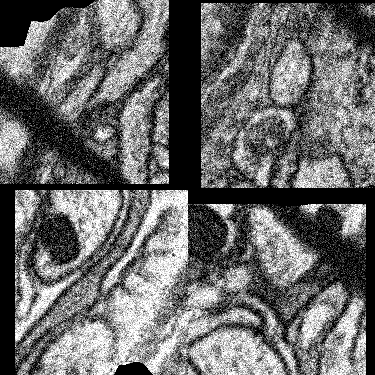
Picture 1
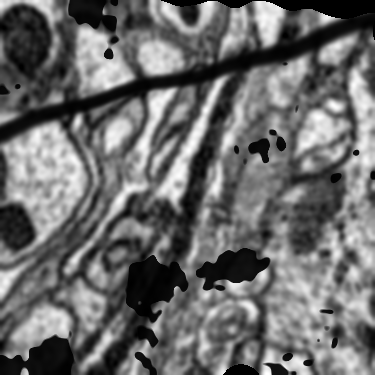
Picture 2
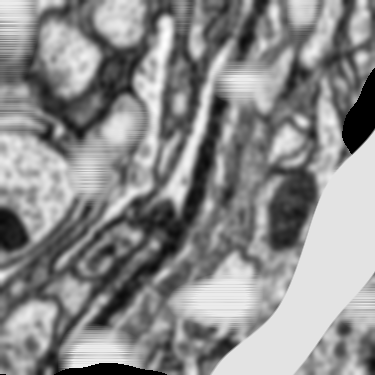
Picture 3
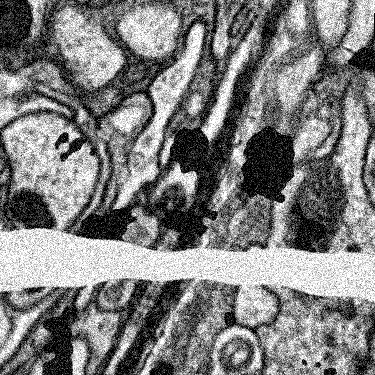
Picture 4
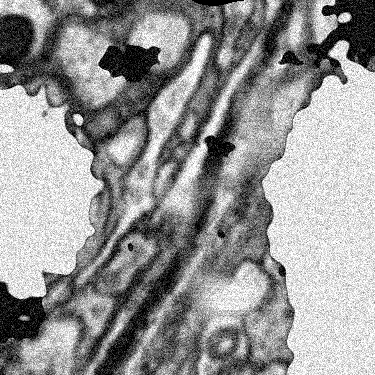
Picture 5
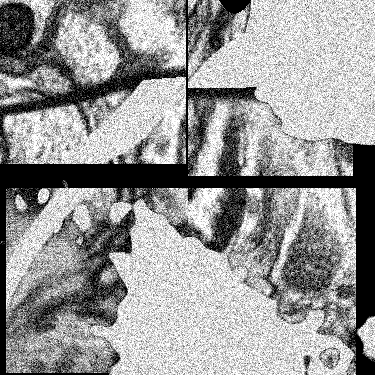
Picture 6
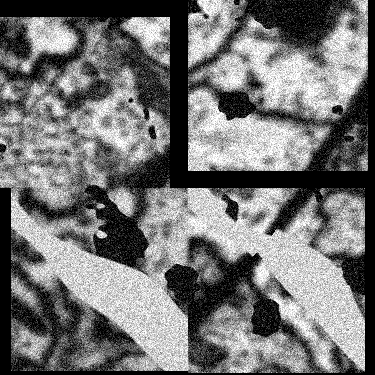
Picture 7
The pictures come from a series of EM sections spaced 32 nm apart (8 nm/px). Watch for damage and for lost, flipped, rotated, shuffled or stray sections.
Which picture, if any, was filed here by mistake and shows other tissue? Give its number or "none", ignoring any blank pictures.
7

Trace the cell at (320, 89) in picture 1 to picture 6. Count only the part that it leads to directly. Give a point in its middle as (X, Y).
(324, 277)

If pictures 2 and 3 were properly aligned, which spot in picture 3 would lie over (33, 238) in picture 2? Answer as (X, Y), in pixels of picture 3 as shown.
(26, 241)

